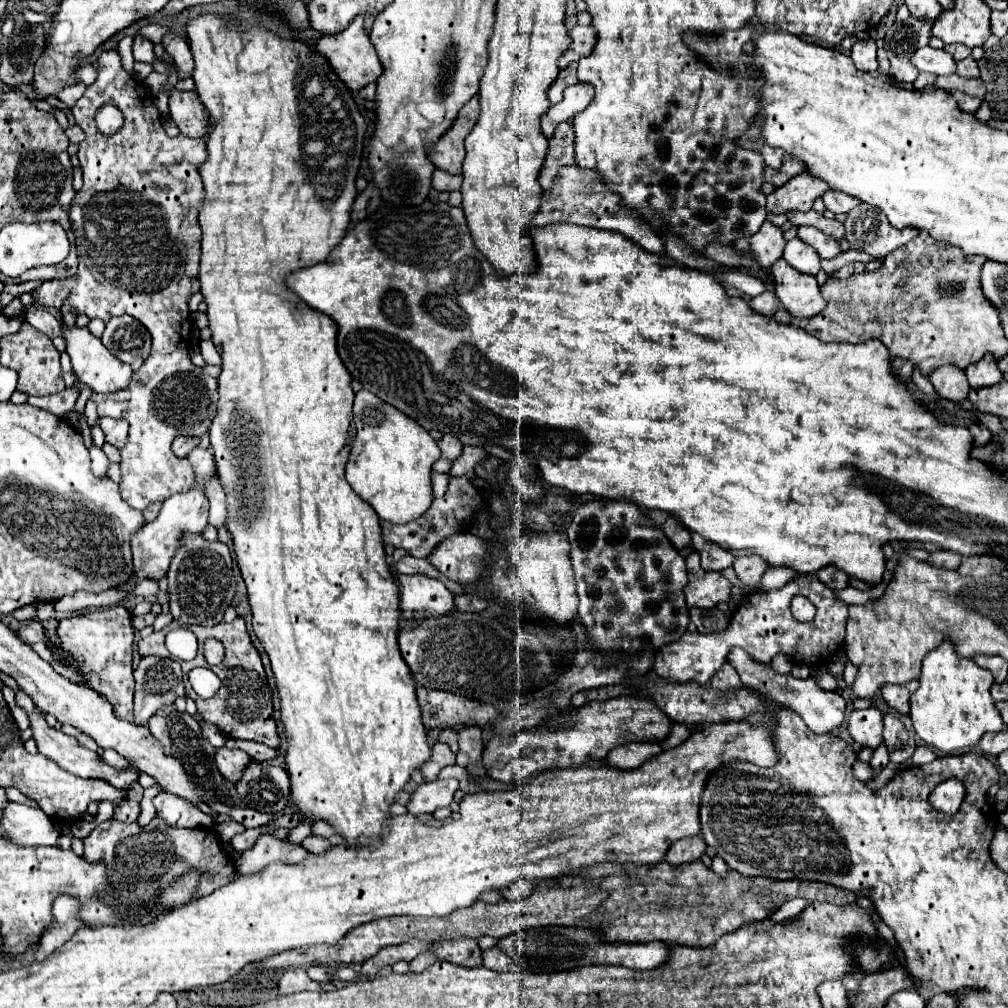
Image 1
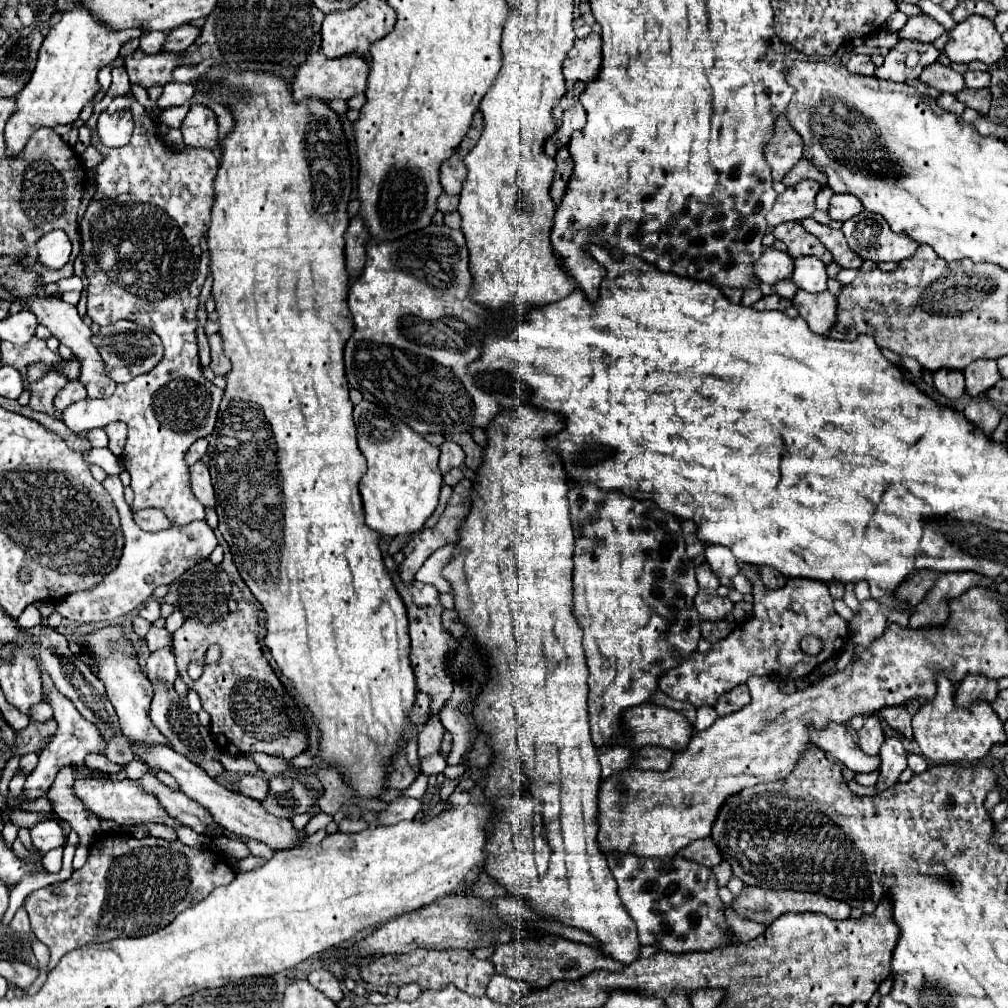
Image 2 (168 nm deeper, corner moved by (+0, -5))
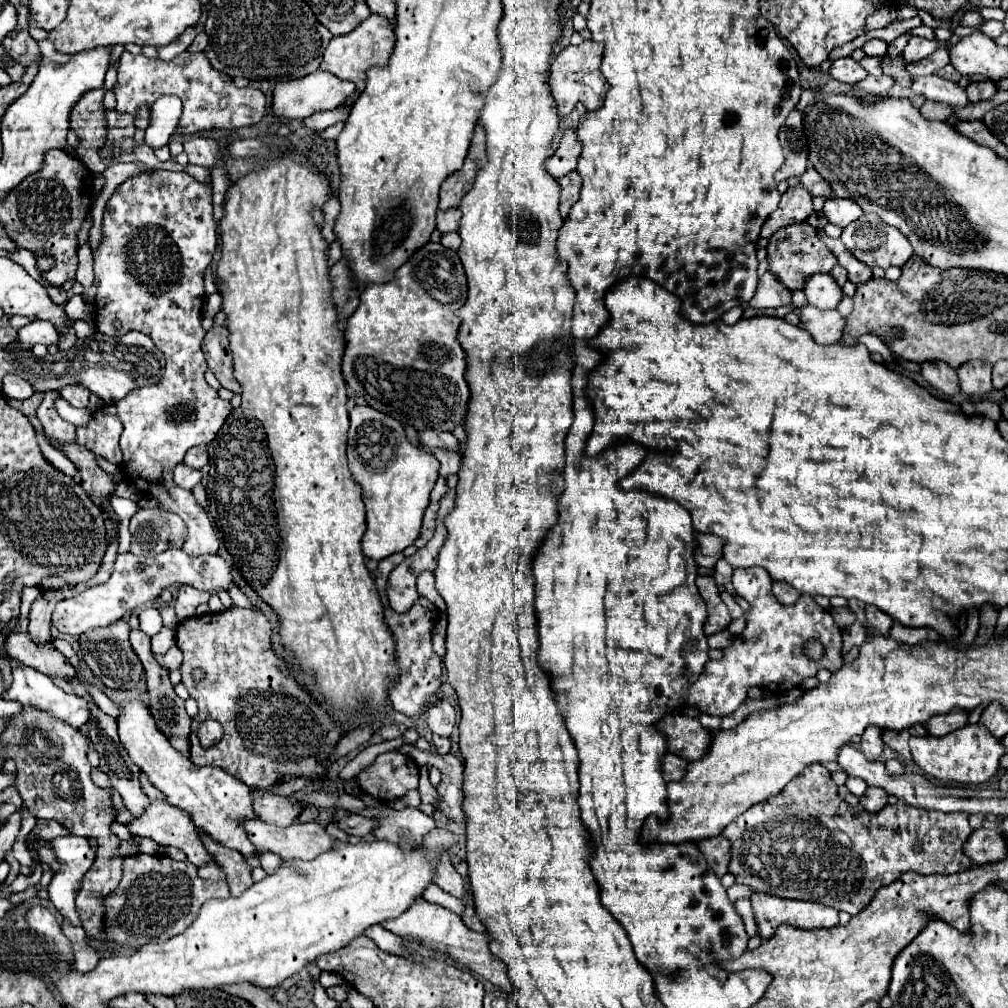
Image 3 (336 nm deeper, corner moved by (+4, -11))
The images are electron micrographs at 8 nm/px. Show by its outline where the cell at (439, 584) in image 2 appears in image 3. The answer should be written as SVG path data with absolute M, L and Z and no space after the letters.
M422 571L418 575L418 583L416 585L418 585L418 593L422 597L426 597L428 601L432 601L438 609L444 609L444 599L440 597L440 593L434 587L434 573L432 571Z

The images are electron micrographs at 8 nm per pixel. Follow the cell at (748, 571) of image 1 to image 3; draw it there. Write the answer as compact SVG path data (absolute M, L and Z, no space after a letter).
M774 583L774 595L780 599L780 603L796 603L800 593L794 587L788 587L788 583Z

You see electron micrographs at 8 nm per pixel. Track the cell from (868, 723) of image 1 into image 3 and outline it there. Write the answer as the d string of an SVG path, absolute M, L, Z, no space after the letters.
M870 725L866 728L866 731L864 731L864 735L862 735L860 751L862 751L870 761L876 761L876 759L880 757L880 753L882 753L884 743L882 743L881 732L880 727Z

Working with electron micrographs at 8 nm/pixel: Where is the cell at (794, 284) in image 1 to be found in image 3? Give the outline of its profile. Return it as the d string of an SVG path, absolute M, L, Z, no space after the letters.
M804 305L800 309L802 327L812 335L818 345L838 343L842 337L844 317L838 311L822 311L814 305Z

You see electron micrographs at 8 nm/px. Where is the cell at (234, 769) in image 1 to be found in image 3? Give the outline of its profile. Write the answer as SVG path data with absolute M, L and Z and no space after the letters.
M264 791L260 797L254 797L252 807L256 815L260 815L260 819L268 819L270 823L280 823L280 827L286 827L286 823L292 823L300 815L296 811L294 797L282 797L272 791Z

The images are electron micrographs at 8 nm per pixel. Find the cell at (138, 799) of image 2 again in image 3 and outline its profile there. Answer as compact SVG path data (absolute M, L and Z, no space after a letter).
M160 799L150 801L150 805L144 809L144 813L138 815L138 817L132 817L132 821L128 821L126 827L128 827L128 831L130 831L132 835L150 837L150 839L154 839L158 845L170 845L170 847L182 849L182 851L186 853L186 857L188 857L196 867L200 867L200 865L204 865L204 863L208 863L208 861L214 861L214 859L204 851L204 845L200 843L200 837L196 835L196 825L192 823L190 815L188 815L186 811L180 811L180 809L172 807L172 805L168 805L166 801L160 801Z

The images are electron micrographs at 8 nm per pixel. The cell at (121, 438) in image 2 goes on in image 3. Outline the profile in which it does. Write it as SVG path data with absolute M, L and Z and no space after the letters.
M108 405L94 413L92 423L88 427L76 429L76 443L84 445L92 453L100 453L110 463L120 465L122 453L118 447L118 439L122 430L122 423L116 419L116 407Z

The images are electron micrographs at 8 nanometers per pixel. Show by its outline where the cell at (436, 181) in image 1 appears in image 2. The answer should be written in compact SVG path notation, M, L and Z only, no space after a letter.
M446 193L440 195L440 199L438 199L438 209L440 209L444 215L456 211L456 207L458 207L458 195L446 195Z

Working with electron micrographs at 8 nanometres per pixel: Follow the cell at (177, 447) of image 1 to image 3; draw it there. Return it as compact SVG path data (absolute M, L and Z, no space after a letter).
M198 445L198 447L190 449L190 451L186 453L184 463L186 463L188 467L192 467L192 469L202 469L202 467L208 463L208 449L206 449L206 445Z

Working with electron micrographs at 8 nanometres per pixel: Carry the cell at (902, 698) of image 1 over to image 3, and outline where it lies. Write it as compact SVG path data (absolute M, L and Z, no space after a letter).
M908 729L904 731L882 731L882 739L886 745L890 745L894 751L900 753L902 759L910 759L910 749L908 749Z

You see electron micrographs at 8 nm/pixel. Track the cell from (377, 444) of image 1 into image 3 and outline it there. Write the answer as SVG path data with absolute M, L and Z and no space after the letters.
M366 405L366 407L350 409L348 463L350 463L352 477L358 483L362 483L362 499L366 505L366 533L362 537L364 555L380 561L392 553L404 551L420 535L422 515L430 503L430 491L438 479L438 459L432 453L412 445L406 439L406 433L400 421L392 417L384 417L380 415L380 411Z

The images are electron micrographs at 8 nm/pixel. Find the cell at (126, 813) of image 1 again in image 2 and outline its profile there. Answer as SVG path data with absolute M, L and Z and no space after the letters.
M140 823L135 825L135 827L146 827L148 829L148 833L151 836L159 837L165 839L169 843L177 841L177 835L173 828L166 827L165 825L156 825L153 823Z

